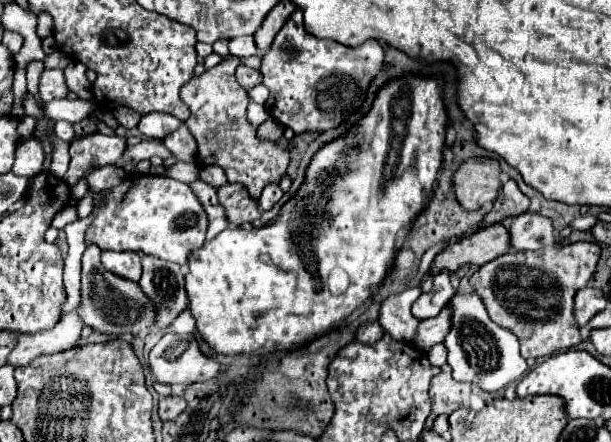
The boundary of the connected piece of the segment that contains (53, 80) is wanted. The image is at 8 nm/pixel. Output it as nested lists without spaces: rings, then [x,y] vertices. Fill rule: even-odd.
[[[45,68],[39,80],[39,98],[43,102],[49,102],[53,98],[65,98],[67,96],[67,84],[63,70],[49,70]]]

